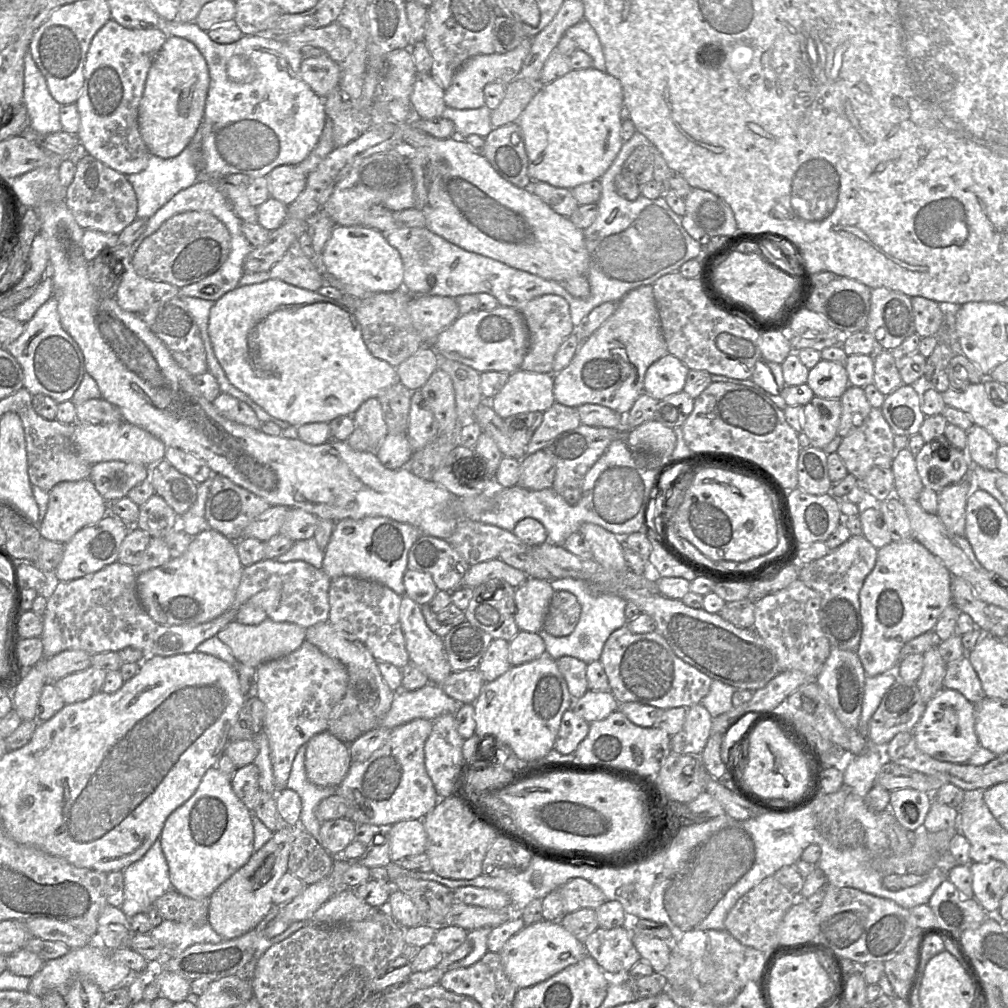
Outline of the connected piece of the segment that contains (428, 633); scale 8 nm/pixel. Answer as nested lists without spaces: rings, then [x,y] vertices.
[[[406,595],[401,599],[399,619],[410,662],[427,675],[430,683],[441,685],[452,673],[443,638],[428,627],[421,606]]]

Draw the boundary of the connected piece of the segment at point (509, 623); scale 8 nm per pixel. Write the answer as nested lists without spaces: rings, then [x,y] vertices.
[[[493,579],[485,583],[491,589],[483,597],[474,596],[464,610],[465,619],[488,633],[493,640],[510,641],[519,632],[515,622],[515,588],[504,580]]]

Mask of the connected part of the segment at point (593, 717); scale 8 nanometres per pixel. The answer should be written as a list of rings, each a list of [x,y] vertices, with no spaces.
[[[587,690],[579,699],[574,699],[571,710],[588,723],[603,720],[618,709],[618,702],[610,691]]]

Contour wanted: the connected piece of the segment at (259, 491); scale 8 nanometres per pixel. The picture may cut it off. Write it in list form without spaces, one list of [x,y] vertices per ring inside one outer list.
[[[65,202],[40,204],[36,210],[40,224],[40,235],[42,235],[47,243],[49,253],[49,266],[47,267],[47,276],[51,277],[53,283],[53,294],[58,303],[58,313],[60,322],[63,329],[73,338],[73,340],[80,347],[84,356],[85,371],[97,383],[101,398],[115,406],[122,419],[130,424],[136,425],[145,431],[151,433],[153,436],[161,440],[166,447],[175,447],[187,453],[190,453],[200,459],[203,459],[209,468],[212,470],[213,475],[222,475],[230,479],[235,484],[249,490],[250,492],[265,499],[270,506],[284,505],[288,508],[301,508],[305,511],[312,513],[320,519],[328,519],[332,521],[340,521],[345,518],[363,519],[366,517],[387,517],[394,519],[401,523],[411,524],[417,527],[422,534],[435,536],[441,539],[448,539],[454,532],[460,517],[452,511],[452,501],[459,498],[451,494],[443,486],[433,482],[432,480],[422,479],[414,475],[408,467],[403,467],[396,470],[391,470],[384,467],[377,458],[375,451],[355,451],[346,441],[339,441],[330,439],[320,445],[310,445],[299,438],[290,439],[283,436],[271,436],[263,433],[260,429],[255,429],[243,424],[239,424],[228,420],[222,416],[215,408],[214,404],[202,396],[191,376],[185,369],[183,369],[172,357],[168,348],[164,343],[149,329],[147,324],[143,321],[140,314],[135,314],[123,310],[117,303],[115,298],[105,299],[101,298],[88,277],[88,261],[85,259],[82,248],[82,237],[84,229],[82,229],[75,218],[73,217],[70,209],[66,206]]]

